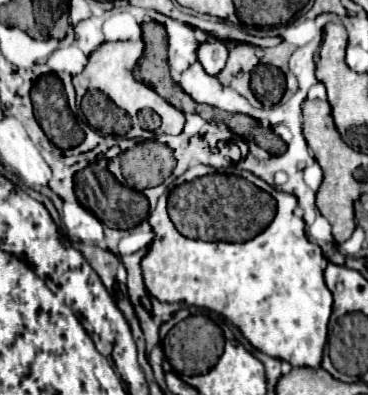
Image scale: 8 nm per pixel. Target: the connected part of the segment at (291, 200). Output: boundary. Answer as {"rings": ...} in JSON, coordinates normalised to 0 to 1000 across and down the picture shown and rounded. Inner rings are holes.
{"rings":[[[742,478],[742,504],[753,504],[747,554],[709,595],[666,615],[568,615],[508,605],[476,580],[454,534],[457,494],[459,486],[443,491],[421,534],[405,544],[405,570],[416,575],[421,605],[405,625],[405,641],[383,661],[399,737],[432,762],[497,762],[508,775],[557,777],[595,792],[644,828],[693,884],[747,909],[785,914],[796,929],[867,929],[878,878],[889,868],[905,752],[878,706],[872,625],[834,605],[829,559],[802,544],[807,504],[785,489]]]}

